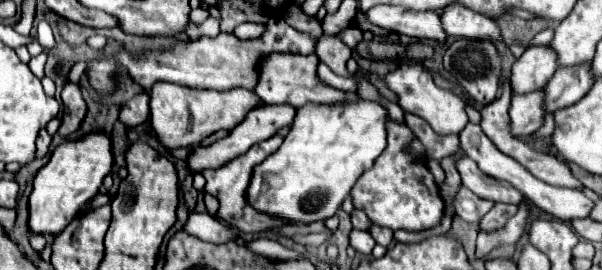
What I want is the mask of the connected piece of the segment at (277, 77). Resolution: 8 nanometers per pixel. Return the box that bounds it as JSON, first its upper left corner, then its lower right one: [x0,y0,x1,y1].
[256,52,358,108]

